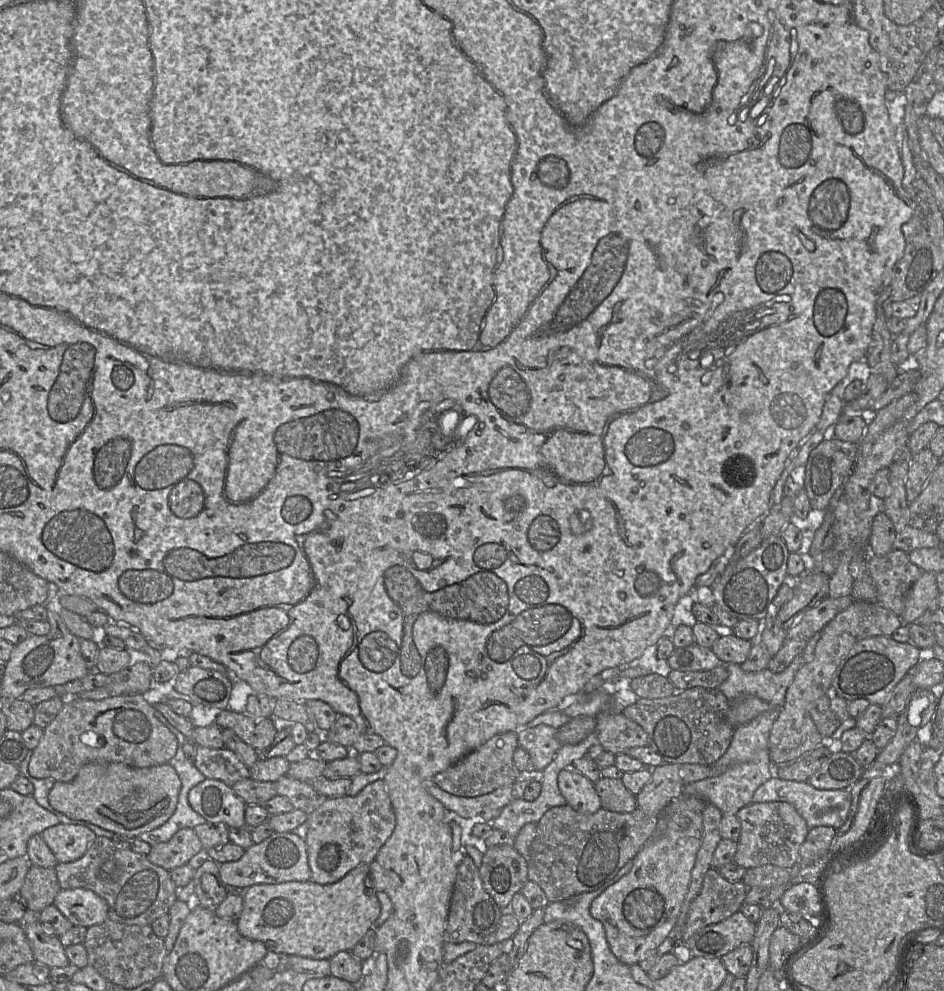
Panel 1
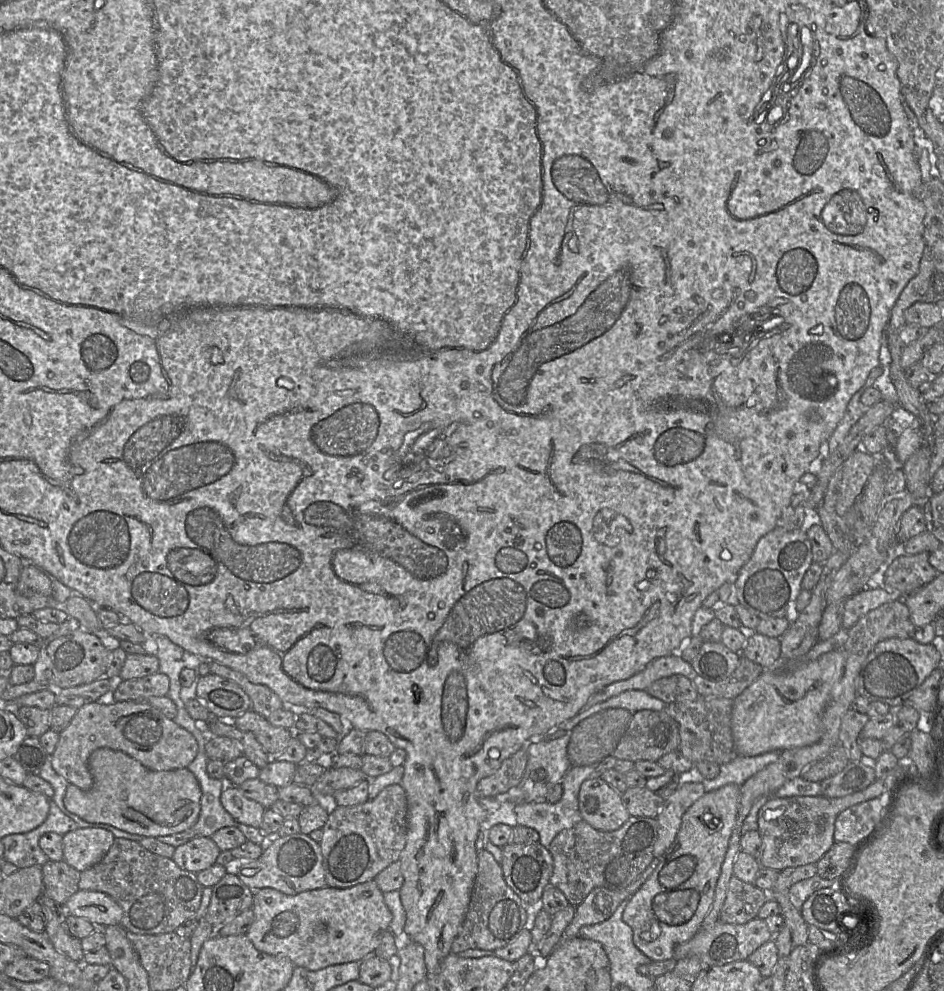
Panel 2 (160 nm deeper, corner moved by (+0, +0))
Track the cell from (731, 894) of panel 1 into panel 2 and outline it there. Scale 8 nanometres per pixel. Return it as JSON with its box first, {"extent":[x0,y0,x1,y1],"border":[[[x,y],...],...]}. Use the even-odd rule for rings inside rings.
{"extent":[718,876,770,924],"border":[[[733,876],[729,880],[718,920],[729,924],[747,923],[758,917],[769,898],[770,895],[764,890]]]}

